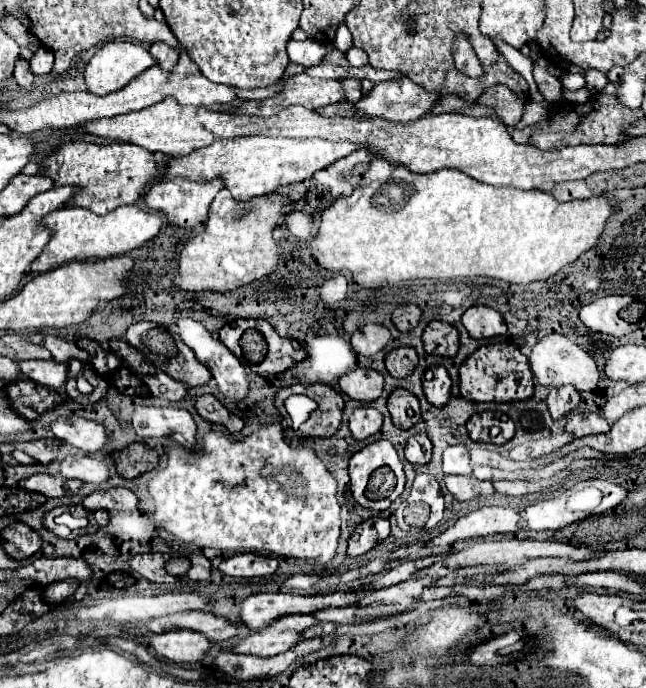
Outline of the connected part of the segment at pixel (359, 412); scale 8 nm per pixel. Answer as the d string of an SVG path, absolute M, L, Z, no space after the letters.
M361 407L361 409L355 409L351 413L349 431L357 441L363 441L363 439L375 435L381 429L381 423L383 423L383 417L377 409Z

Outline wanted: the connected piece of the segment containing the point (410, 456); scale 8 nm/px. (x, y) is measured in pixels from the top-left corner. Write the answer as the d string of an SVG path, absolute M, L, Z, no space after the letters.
M421 433L407 441L405 459L413 465L425 465L431 461L431 441L427 439L427 435Z

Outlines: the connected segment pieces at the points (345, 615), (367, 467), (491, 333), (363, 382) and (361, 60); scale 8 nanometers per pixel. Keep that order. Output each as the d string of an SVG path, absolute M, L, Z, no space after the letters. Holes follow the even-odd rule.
M329 607L329 609L323 609L319 613L315 613L315 617L319 621L331 621L331 623L355 623L355 607Z
M375 441L351 457L349 477L351 477L351 491L353 491L355 501L361 507L367 507L373 511L383 511L383 509L389 509L389 505L399 497L405 473L403 473L403 463L399 461L395 447L389 441ZM379 467L389 467L397 475L397 485L395 485L393 495L389 495L387 499L371 501L365 497L365 487L367 487L367 481L373 475L373 471Z
M477 305L477 307L469 307L463 313L461 323L465 325L465 329L469 331L471 337L475 339L483 339L483 337L497 337L503 335L507 331L503 317L485 305Z
M359 367L359 369L343 375L339 379L339 387L347 397L351 397L355 401L371 403L371 401L379 399L383 393L383 377L373 369Z
M351 47L347 53L345 53L347 61L351 63L351 67L363 67L367 65L367 53L363 49L357 49L357 47Z

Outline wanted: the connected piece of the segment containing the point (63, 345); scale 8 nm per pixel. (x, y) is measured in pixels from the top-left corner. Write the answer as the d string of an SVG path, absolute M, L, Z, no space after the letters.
M47 335L45 337L45 343L43 343L51 353L53 353L53 359L57 361L71 361L71 359L83 359L83 361L91 361L91 355L83 349L79 349L75 343L69 343L61 337L53 337L53 335Z

